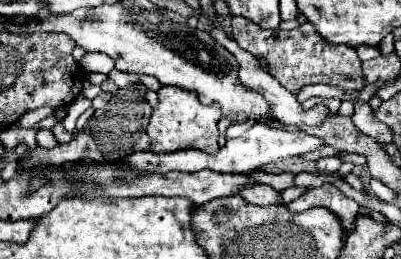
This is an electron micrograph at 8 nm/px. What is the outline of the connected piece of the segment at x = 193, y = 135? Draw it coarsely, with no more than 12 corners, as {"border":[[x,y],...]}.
{"border":[[161,87],[151,151],[219,151],[219,105]]}

